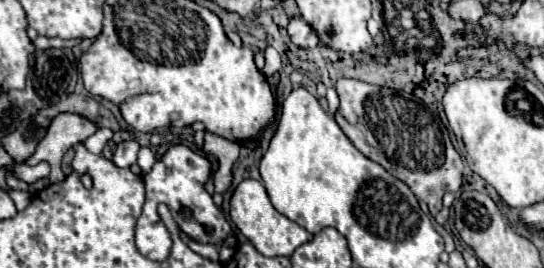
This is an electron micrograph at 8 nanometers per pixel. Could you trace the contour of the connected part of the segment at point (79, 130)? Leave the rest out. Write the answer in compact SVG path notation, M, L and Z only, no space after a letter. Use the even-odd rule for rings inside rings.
M60 113L56 115L56 119L50 123L46 137L38 143L36 153L26 161L28 165L38 165L40 161L48 161L50 163L50 183L62 181L64 173L58 169L64 153L86 141L92 133L98 131L98 125L92 123L90 119L86 119L84 115L76 115L76 113Z

